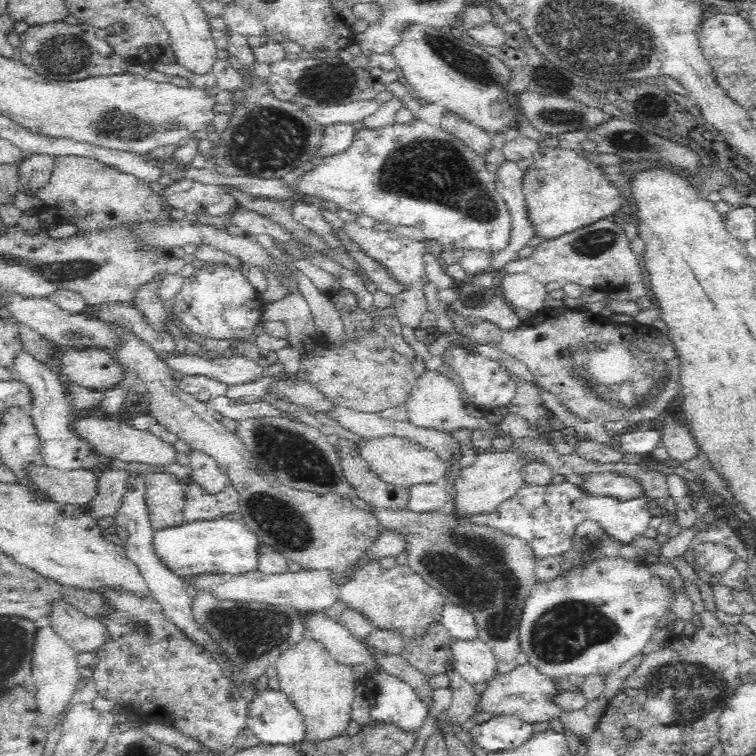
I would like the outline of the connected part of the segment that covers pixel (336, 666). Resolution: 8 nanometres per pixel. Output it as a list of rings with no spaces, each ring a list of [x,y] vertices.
[[[307,635],[299,645],[292,646],[278,658],[275,663],[279,690],[282,691],[292,706],[300,713],[305,724],[304,741],[321,744],[335,740],[345,734],[350,718],[352,718],[352,702],[354,702],[354,688],[356,688],[354,668],[344,666],[338,662],[324,645]]]

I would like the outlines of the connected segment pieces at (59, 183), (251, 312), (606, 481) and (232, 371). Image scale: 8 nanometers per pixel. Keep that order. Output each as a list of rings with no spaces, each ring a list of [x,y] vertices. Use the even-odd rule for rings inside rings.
[[[55,156],[48,186],[38,190],[36,196],[43,202],[54,202],[55,214],[60,214],[59,216],[64,218],[64,222],[76,222],[76,226],[82,231],[107,229],[120,226],[122,223],[135,223],[138,221],[172,220],[164,197],[154,192],[148,184],[131,174],[124,174],[115,168],[100,164],[93,158],[84,156]]]
[[[204,264],[202,268],[196,268],[194,274],[184,280],[184,284],[173,298],[174,307],[170,309],[170,315],[176,316],[180,322],[184,322],[196,336],[208,336],[218,340],[243,341],[253,334],[255,327],[261,323],[262,312],[266,302],[262,295],[244,276],[240,269],[234,270],[228,265]]]
[[[604,472],[601,474],[584,474],[582,491],[594,495],[610,496],[620,500],[633,499],[644,494],[643,488],[635,478],[621,475],[618,472]]]
[[[175,352],[172,356],[158,355],[176,371],[184,375],[210,376],[229,385],[248,384],[262,378],[266,367],[258,361],[244,355],[234,354],[232,357],[217,357],[216,359],[200,358],[199,356],[184,356]]]

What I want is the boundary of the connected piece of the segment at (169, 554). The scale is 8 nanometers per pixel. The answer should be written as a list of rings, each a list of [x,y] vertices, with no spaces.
[[[218,517],[216,520],[200,520],[166,530],[158,530],[154,536],[158,556],[180,578],[196,573],[244,574],[258,570],[261,559],[261,542],[255,532],[247,529],[242,520]]]

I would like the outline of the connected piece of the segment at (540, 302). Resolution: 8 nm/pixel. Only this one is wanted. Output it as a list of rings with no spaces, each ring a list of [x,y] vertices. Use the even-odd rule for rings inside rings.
[[[526,274],[505,275],[498,281],[498,288],[506,305],[514,310],[522,308],[538,314],[550,304],[545,285]]]

